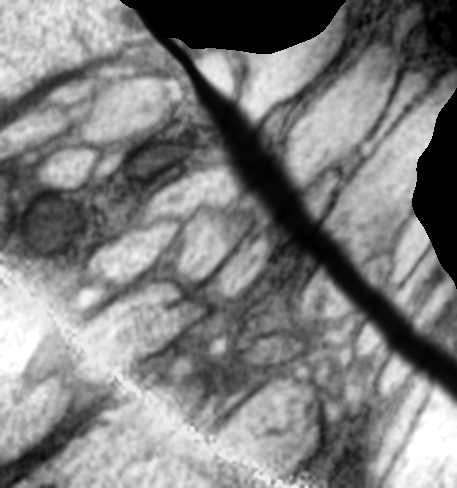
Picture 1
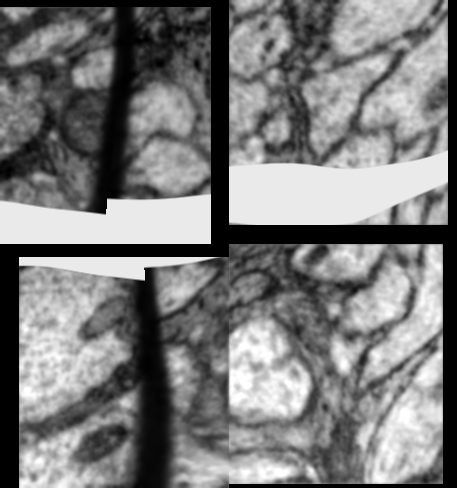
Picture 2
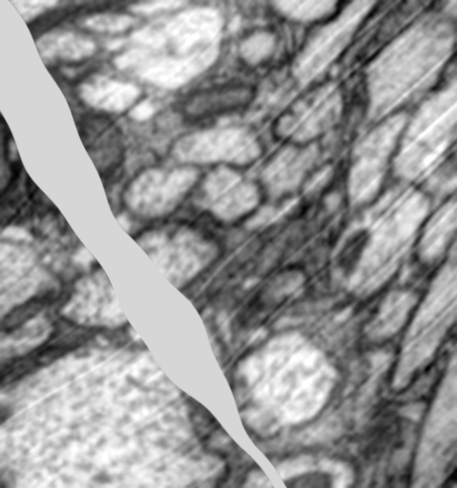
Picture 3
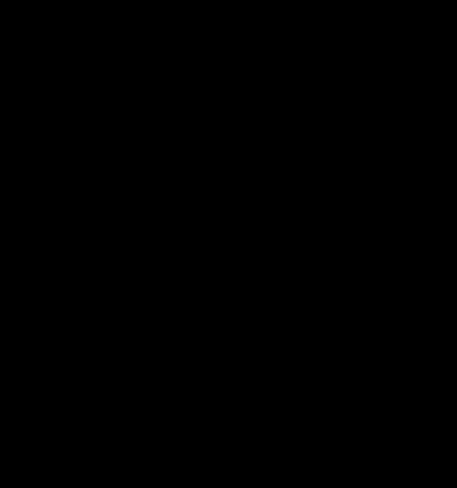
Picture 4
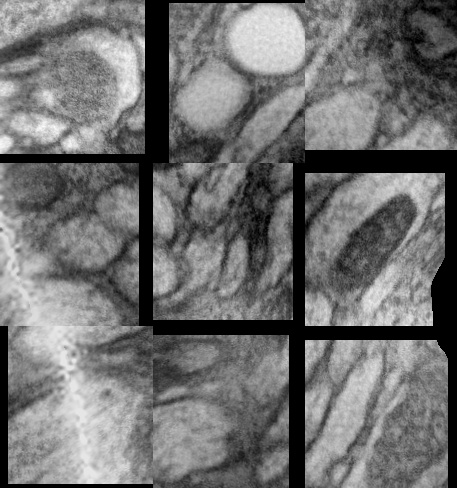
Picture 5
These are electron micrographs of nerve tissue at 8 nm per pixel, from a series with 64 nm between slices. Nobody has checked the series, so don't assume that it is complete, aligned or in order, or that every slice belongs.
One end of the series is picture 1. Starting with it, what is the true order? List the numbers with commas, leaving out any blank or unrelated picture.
1, 2, 3, 5

